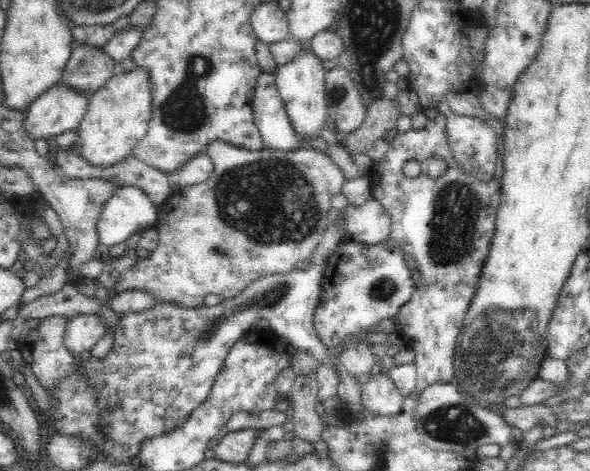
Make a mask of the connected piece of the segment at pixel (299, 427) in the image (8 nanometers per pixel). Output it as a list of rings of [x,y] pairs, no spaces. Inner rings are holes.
[[[313,374],[297,375],[291,391],[287,393],[294,409],[291,421],[294,424],[295,437],[309,443],[321,439],[324,428],[324,423],[315,412],[317,395],[318,387]]]

